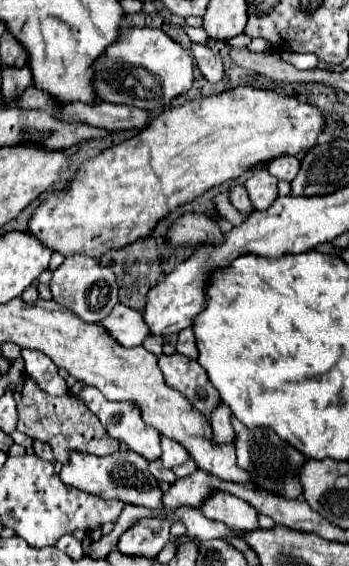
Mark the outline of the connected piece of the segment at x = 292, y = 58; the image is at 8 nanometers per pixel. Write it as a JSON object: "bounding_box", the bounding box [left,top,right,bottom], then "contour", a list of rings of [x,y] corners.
{"bounding_box":[278,52,318,70],"contour":[[[278,52],[278,56],[292,64],[298,70],[308,70],[308,68],[316,68],[318,66],[318,58],[312,54],[296,54],[296,52]]]}

